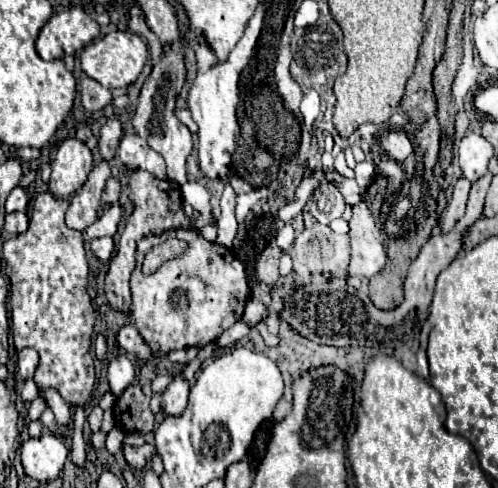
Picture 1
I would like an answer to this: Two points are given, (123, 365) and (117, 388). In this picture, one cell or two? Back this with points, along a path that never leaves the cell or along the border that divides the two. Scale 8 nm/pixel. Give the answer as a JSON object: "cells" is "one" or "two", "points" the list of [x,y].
{"cells":"one","points":[[125,375]]}

